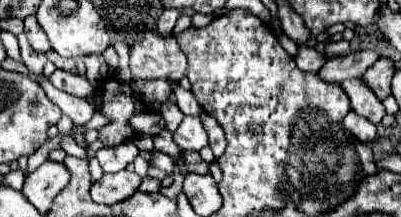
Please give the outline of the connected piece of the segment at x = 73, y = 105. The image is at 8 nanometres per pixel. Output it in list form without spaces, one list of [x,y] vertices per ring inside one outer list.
[[[43,75],[43,77],[37,77],[37,83],[41,85],[43,93],[45,93],[55,105],[59,105],[59,109],[63,111],[63,115],[67,115],[67,117],[73,121],[75,127],[83,127],[83,125],[93,117],[95,109],[87,103],[87,99],[83,99],[83,97],[71,97],[71,95],[63,93],[63,91],[55,89],[45,75]]]

